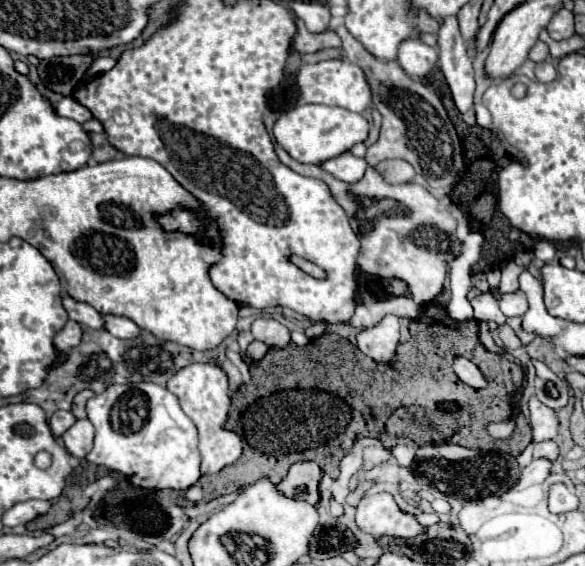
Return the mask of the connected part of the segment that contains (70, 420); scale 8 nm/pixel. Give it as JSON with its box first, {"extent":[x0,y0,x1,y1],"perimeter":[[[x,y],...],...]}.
{"extent":[49,410,77,436],"perimeter":[[[57,410],[57,412],[51,416],[51,420],[49,420],[49,426],[51,426],[53,436],[61,436],[69,426],[75,424],[75,420],[77,420],[77,418],[75,418],[71,412],[67,412],[67,410]]]}

